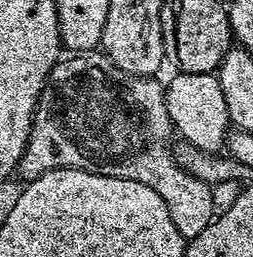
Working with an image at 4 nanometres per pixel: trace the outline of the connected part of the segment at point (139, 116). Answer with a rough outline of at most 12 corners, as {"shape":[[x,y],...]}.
{"shape":[[54,64],[19,174],[147,184],[188,240],[213,187],[177,163],[165,86]]}

